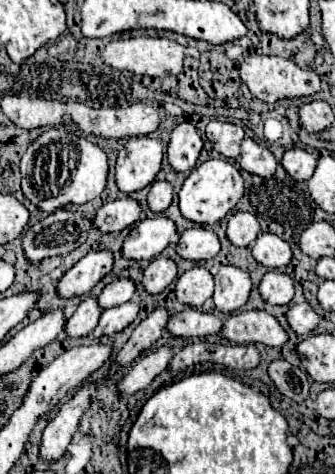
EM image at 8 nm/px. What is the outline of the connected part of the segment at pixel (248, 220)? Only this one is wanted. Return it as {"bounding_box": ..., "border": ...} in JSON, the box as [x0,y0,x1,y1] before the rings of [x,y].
{"bounding_box":[226,212,260,248],"border":[[[236,212],[228,220],[226,236],[238,248],[250,246],[258,238],[258,234],[260,234],[260,224],[254,218],[254,214],[250,214],[250,212]]]}

